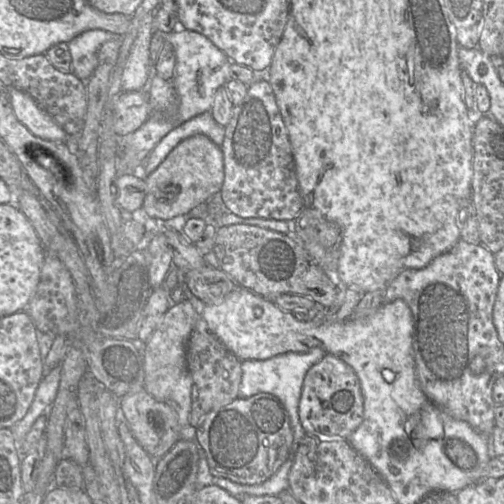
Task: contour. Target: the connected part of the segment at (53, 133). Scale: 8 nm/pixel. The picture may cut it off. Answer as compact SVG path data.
M8 88L8 97L17 119L32 134L45 140L66 142L65 130L28 93Z

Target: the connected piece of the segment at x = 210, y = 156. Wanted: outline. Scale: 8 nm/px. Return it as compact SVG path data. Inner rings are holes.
M205 135L182 140L165 160L145 179L143 213L157 220L171 220L187 215L194 207L219 194L224 181L224 158L221 147Z

